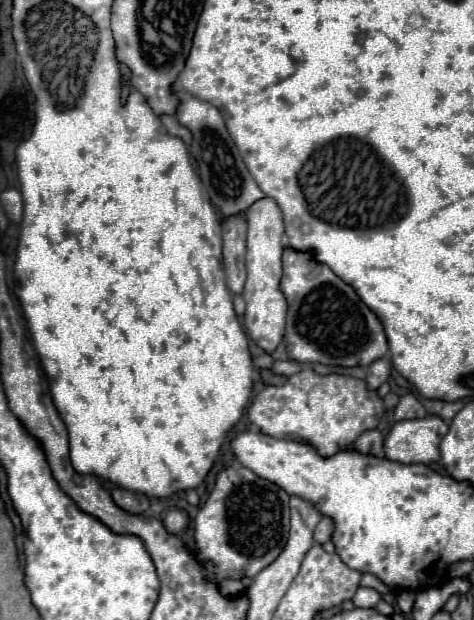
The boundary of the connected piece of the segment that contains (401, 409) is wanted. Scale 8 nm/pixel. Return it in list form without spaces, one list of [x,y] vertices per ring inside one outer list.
[[[406,393],[404,397],[400,397],[394,409],[394,419],[404,421],[404,419],[416,419],[416,417],[426,417],[426,409],[412,393]]]

